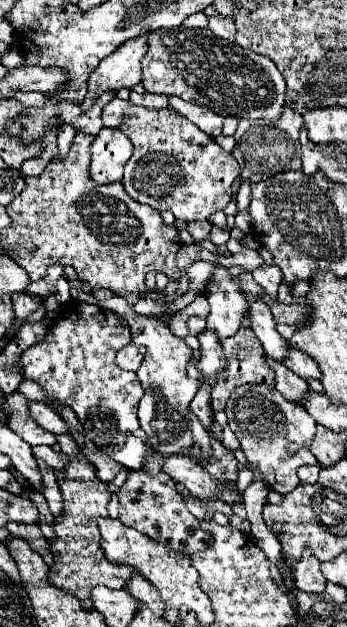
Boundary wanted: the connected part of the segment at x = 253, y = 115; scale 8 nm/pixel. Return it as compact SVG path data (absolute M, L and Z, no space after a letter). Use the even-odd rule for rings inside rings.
M177 27L151 31L141 83L147 93L177 95L221 117L277 121L285 105L285 79L275 63L237 43L215 37L209 29Z

